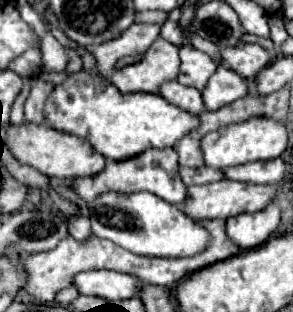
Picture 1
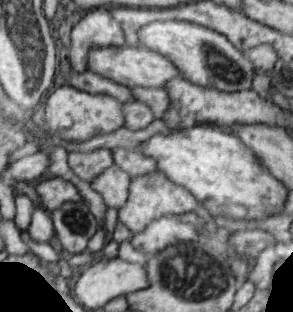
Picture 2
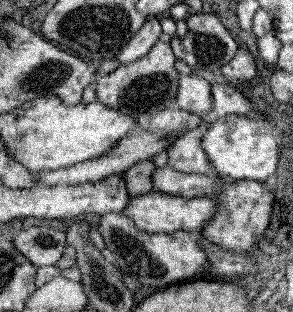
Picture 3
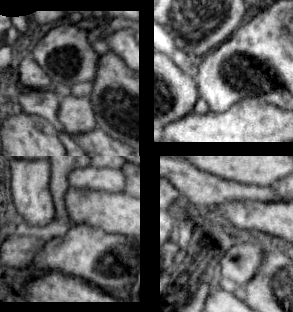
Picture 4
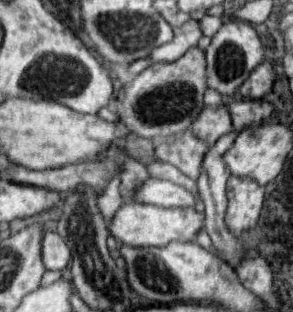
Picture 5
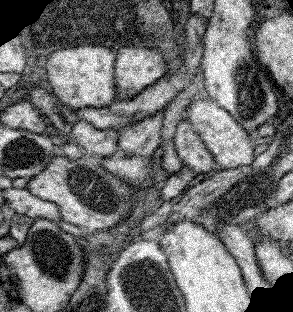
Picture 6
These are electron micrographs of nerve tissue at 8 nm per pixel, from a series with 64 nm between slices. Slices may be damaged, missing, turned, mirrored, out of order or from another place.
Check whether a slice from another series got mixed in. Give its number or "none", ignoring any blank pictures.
none

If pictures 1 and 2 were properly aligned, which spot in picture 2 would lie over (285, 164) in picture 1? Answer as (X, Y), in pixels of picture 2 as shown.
(56, 78)

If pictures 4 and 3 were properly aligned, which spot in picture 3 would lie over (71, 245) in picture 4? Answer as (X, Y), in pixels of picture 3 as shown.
(187, 253)

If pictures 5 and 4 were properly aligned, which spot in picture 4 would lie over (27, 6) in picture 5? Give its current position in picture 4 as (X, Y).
(289, 12)

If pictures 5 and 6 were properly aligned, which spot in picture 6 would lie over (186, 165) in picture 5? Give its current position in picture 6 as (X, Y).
(147, 141)

